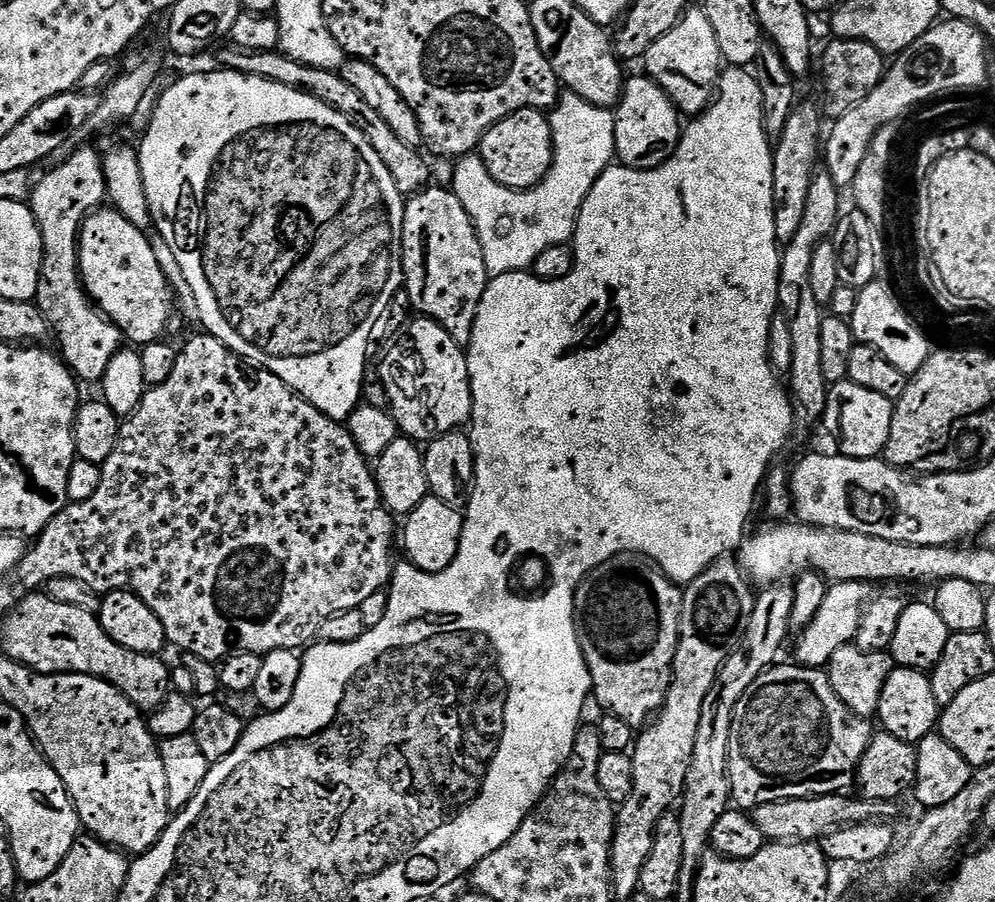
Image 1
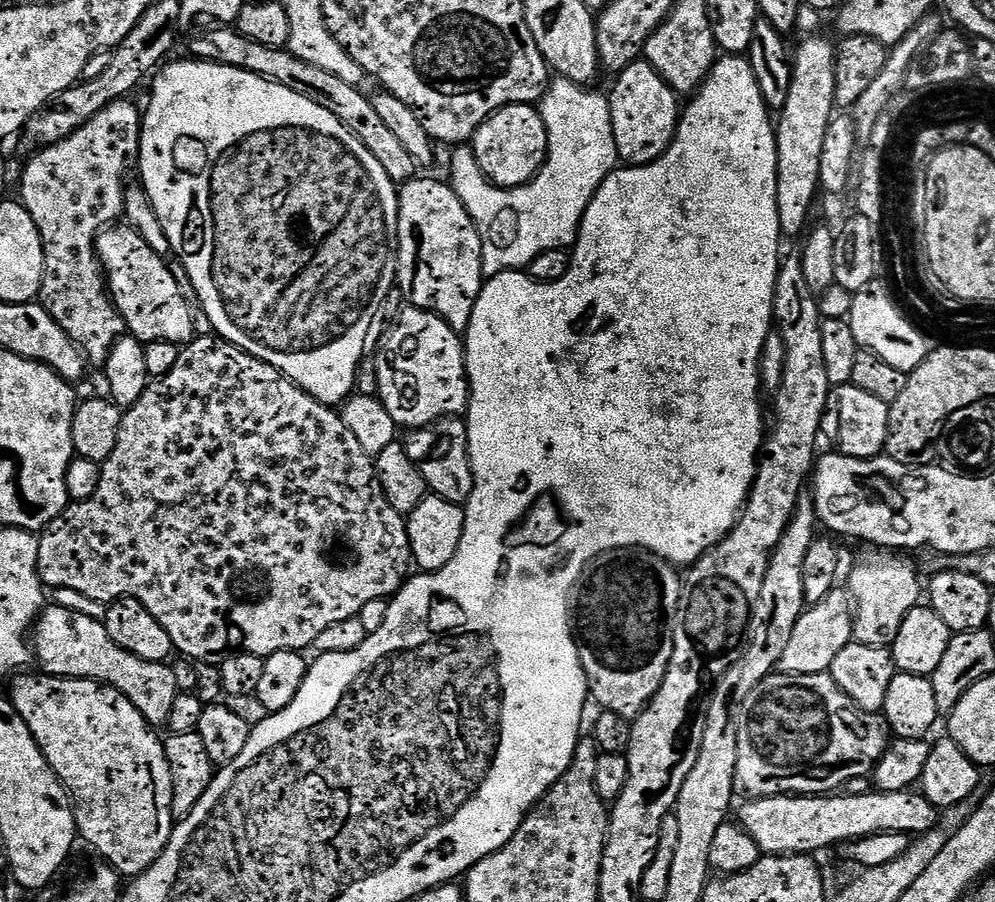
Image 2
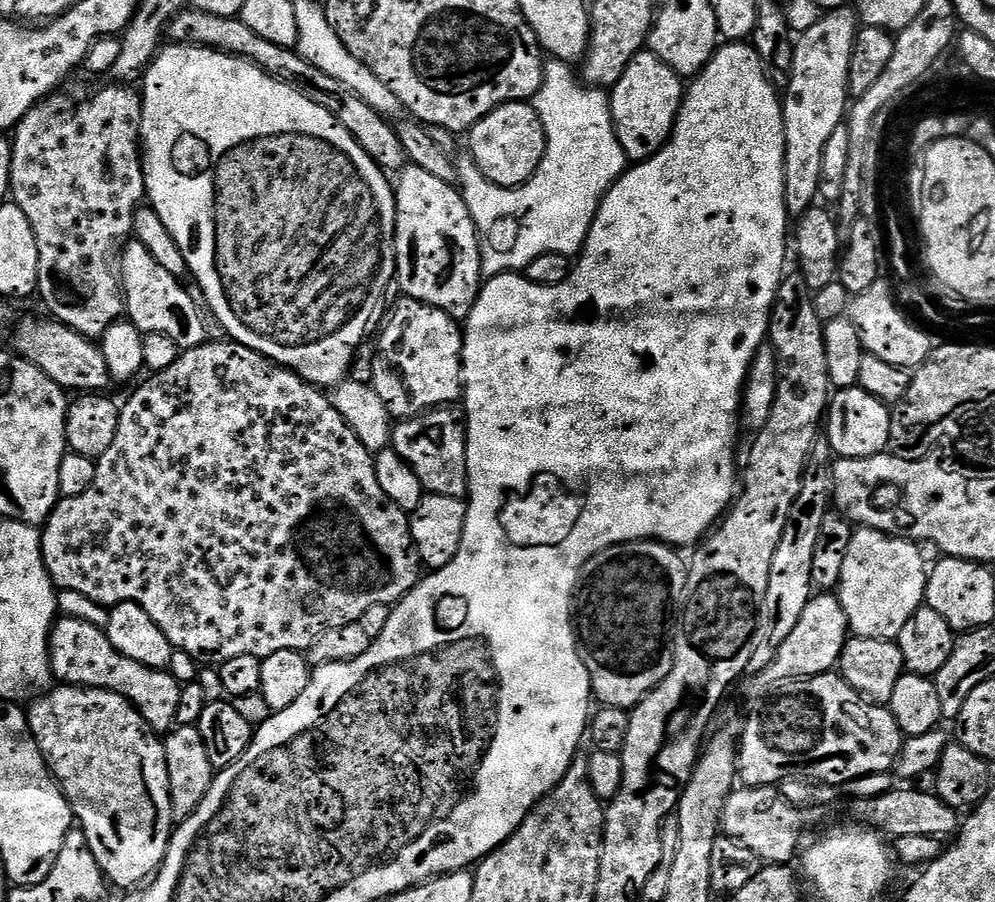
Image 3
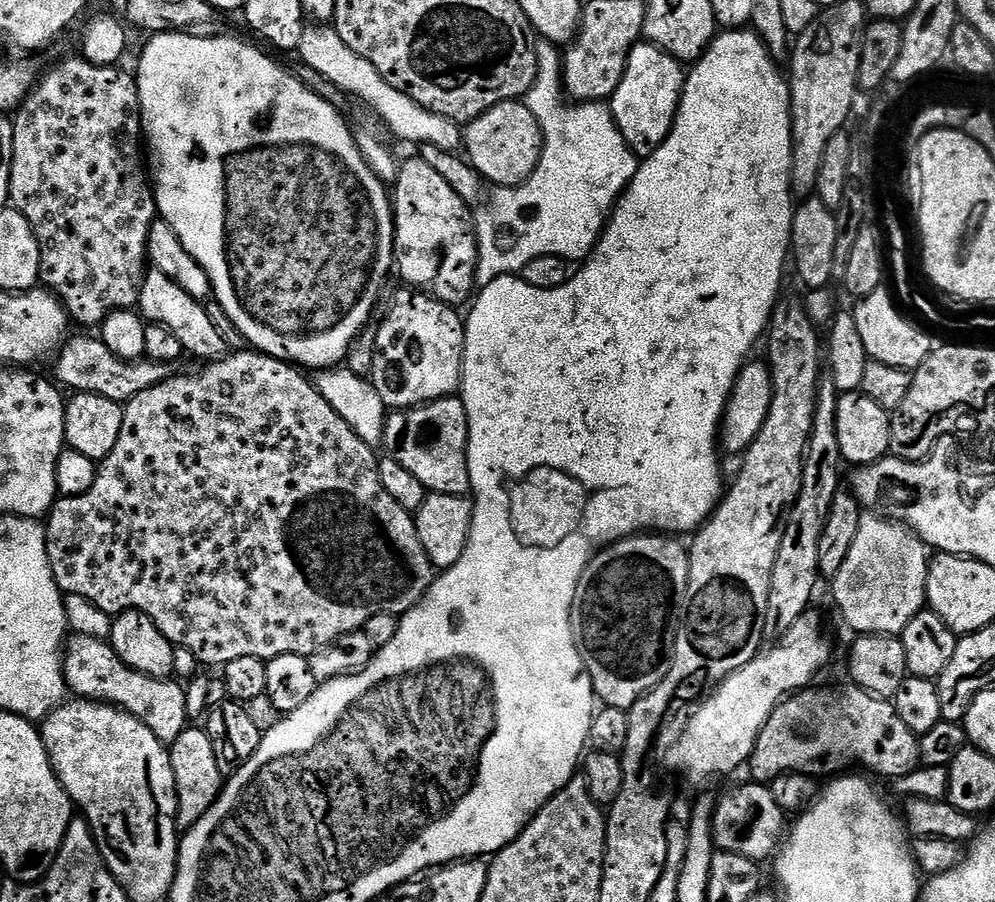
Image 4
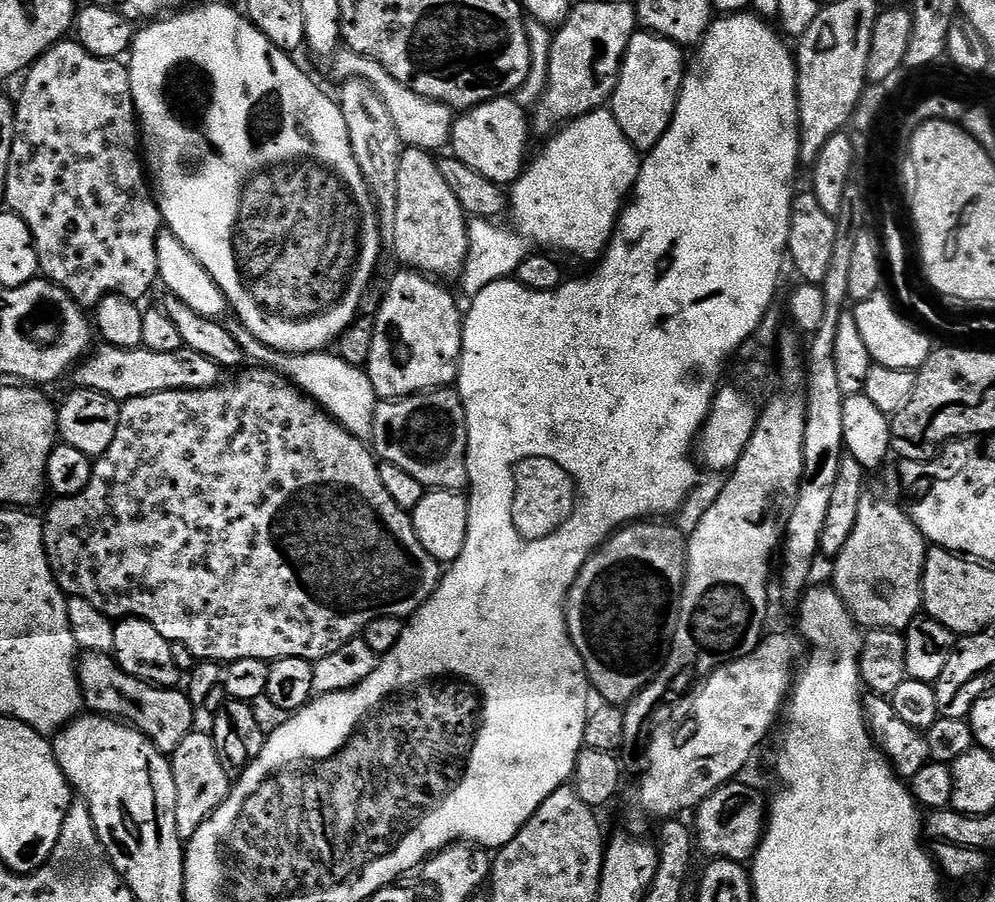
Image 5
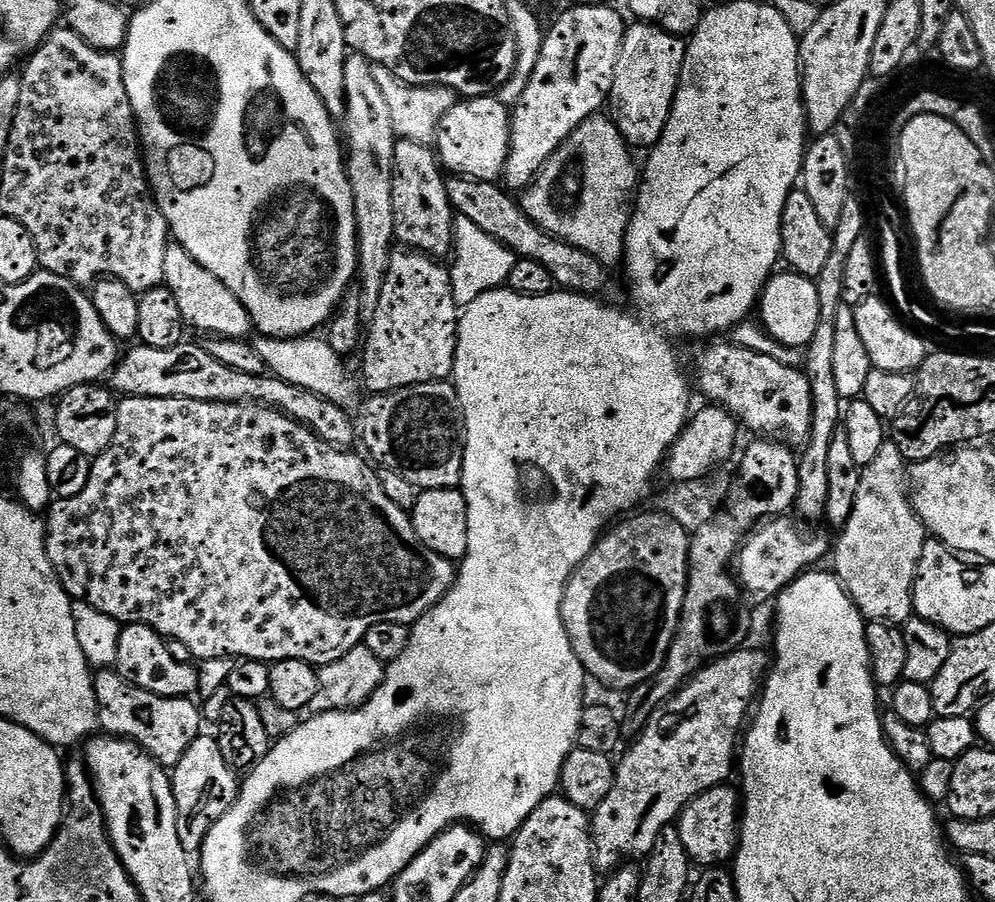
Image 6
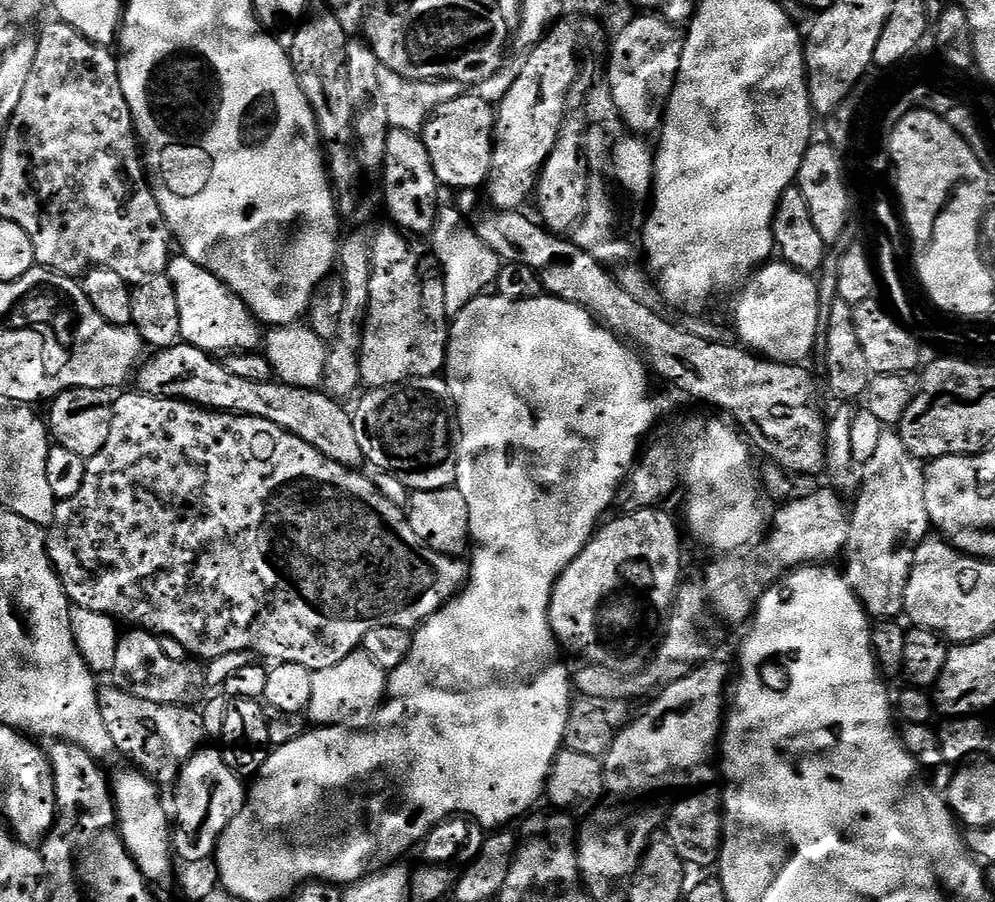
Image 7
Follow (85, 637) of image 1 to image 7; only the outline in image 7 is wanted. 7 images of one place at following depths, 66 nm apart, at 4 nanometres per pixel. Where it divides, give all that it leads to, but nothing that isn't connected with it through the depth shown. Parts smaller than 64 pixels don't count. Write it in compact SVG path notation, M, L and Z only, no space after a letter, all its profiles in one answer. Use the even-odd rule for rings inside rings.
M107 687L99 689L100 709L119 755L136 760L132 762L145 775L152 777L157 785L175 785L188 759L205 743L203 715L197 709L195 712L188 708L192 706L148 702L146 698L140 698L121 688Z

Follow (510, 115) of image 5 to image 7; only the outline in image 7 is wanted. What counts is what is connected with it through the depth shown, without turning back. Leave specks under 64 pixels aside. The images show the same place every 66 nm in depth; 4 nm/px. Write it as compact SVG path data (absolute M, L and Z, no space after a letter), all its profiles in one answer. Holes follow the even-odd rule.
M465 94L454 98L454 102L438 105L424 123L422 133L437 184L451 190L479 189L487 181L490 172L495 134L496 114L493 105L488 105L482 97Z

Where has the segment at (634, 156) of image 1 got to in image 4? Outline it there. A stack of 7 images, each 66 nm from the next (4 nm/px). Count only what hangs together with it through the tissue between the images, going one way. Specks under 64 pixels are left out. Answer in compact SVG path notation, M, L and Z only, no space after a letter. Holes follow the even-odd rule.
M641 42L630 50L618 90L610 97L610 107L622 138L626 138L626 146L638 158L654 155L672 132L685 79L685 65L663 52L657 44Z

